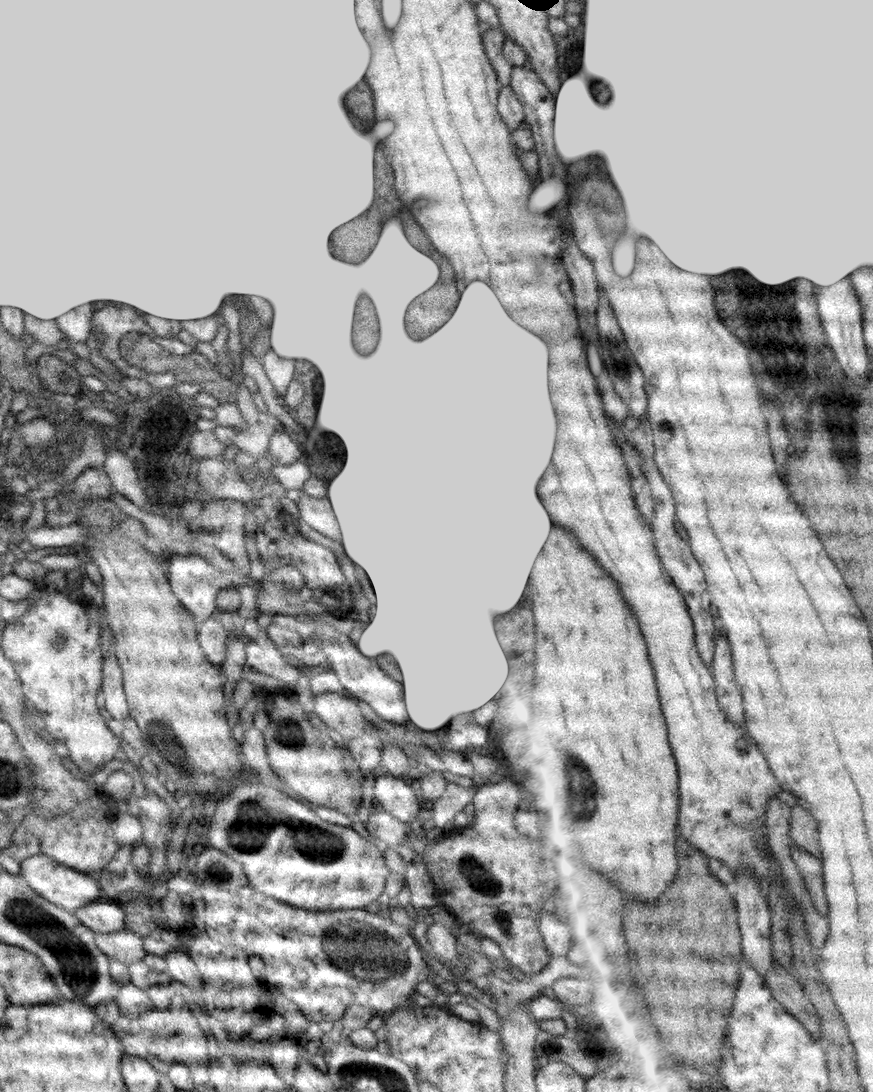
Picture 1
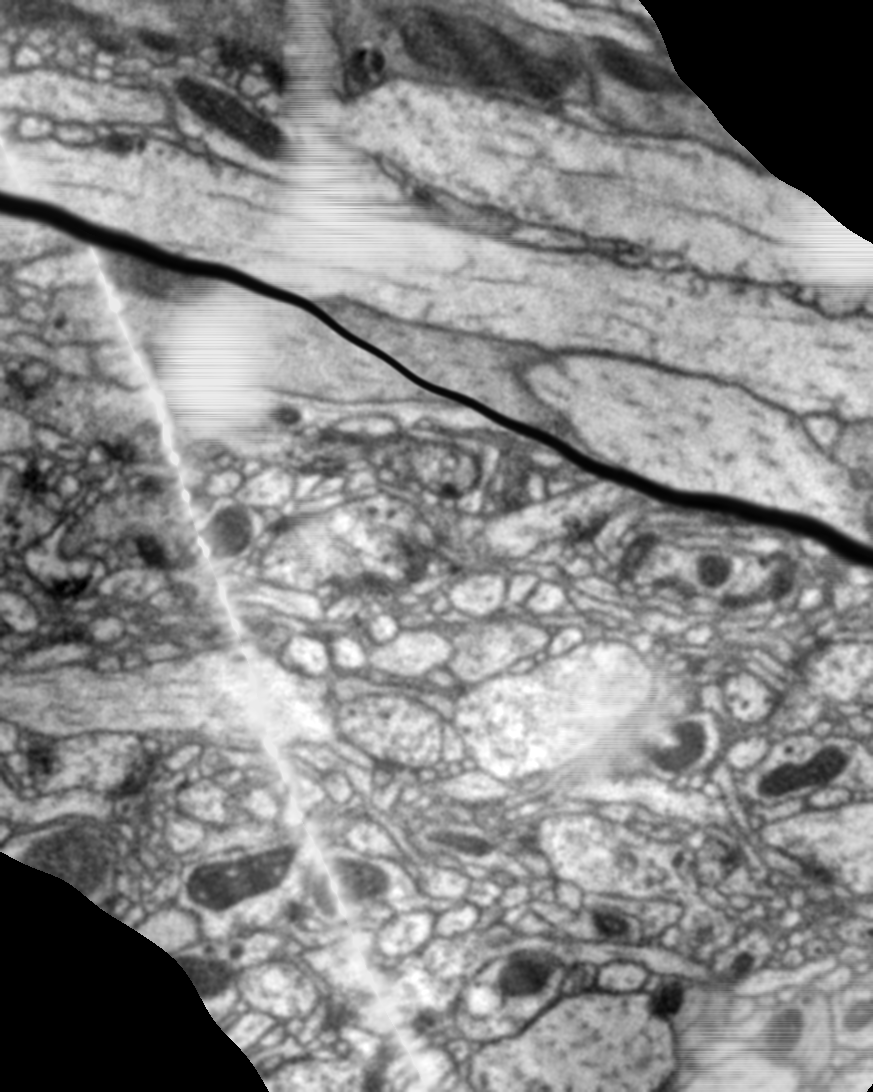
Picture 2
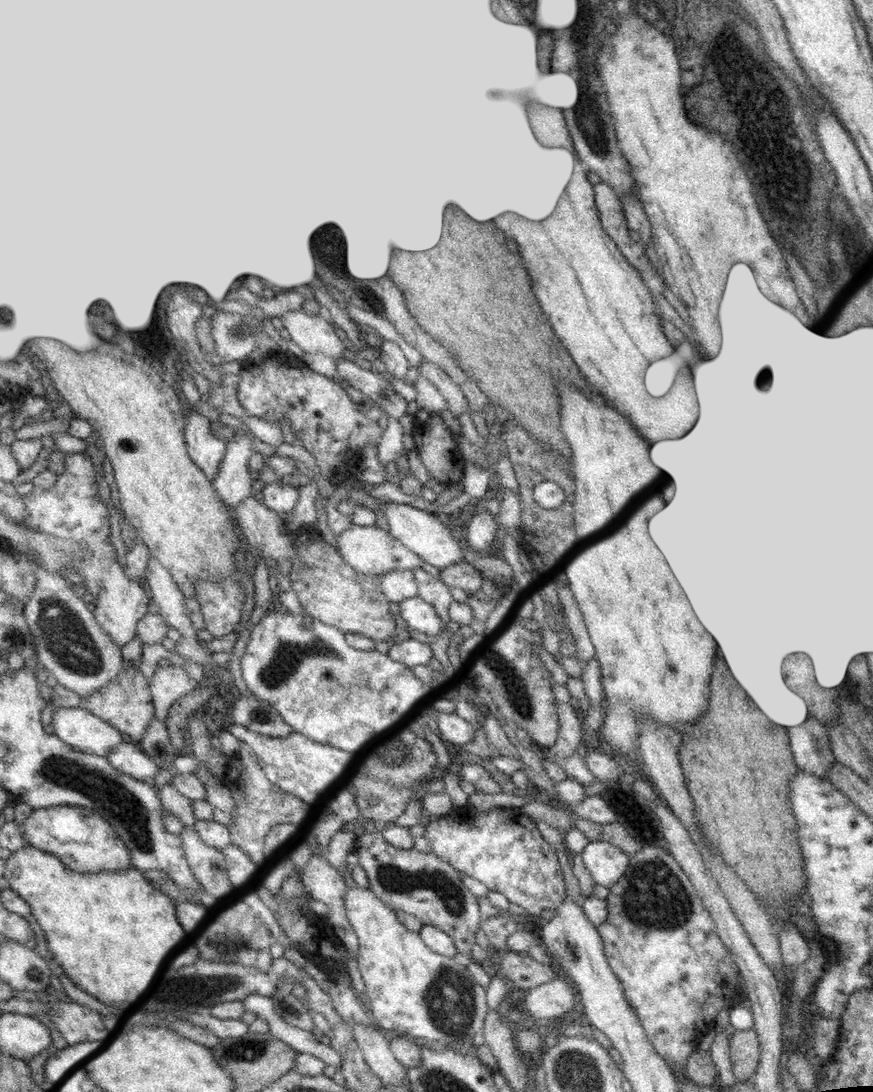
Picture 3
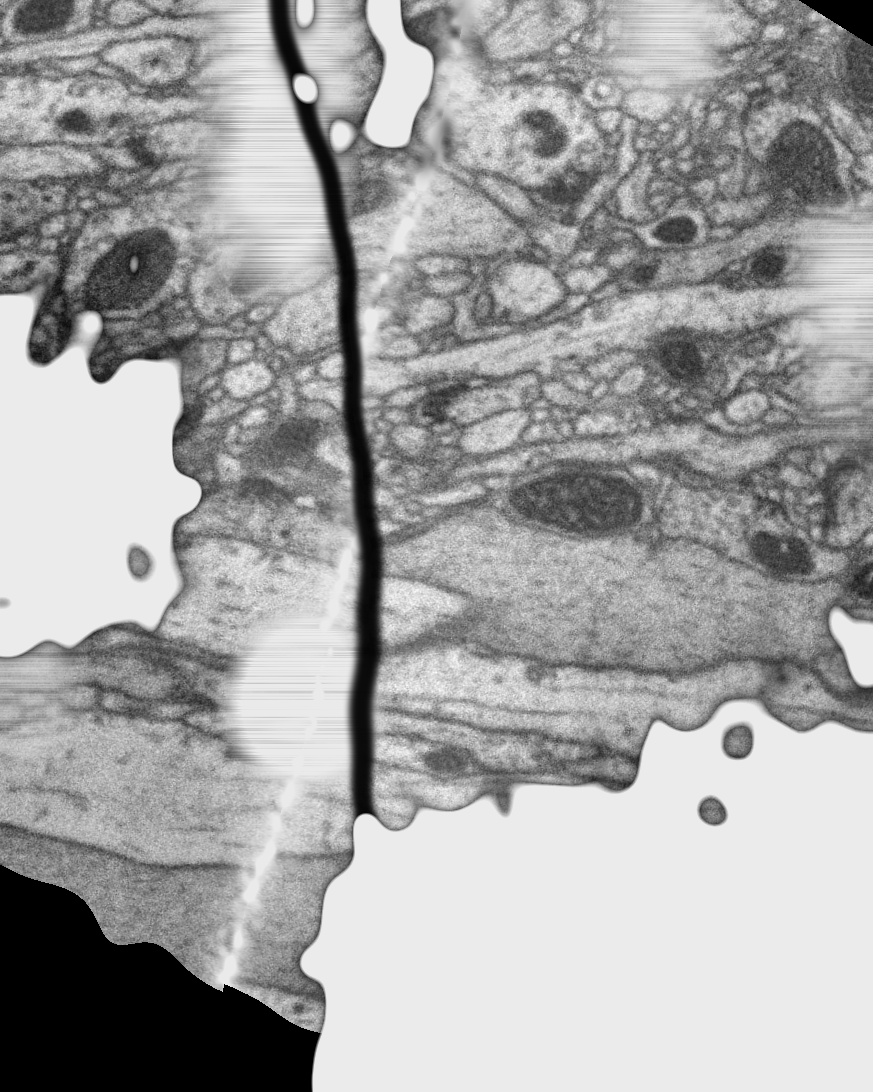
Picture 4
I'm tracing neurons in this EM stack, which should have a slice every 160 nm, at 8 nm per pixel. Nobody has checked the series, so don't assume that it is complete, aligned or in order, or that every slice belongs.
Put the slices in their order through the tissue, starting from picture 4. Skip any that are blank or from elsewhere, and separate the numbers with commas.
4, 1, 3, 2

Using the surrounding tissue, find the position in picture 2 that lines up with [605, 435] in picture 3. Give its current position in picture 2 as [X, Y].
[528, 358]

